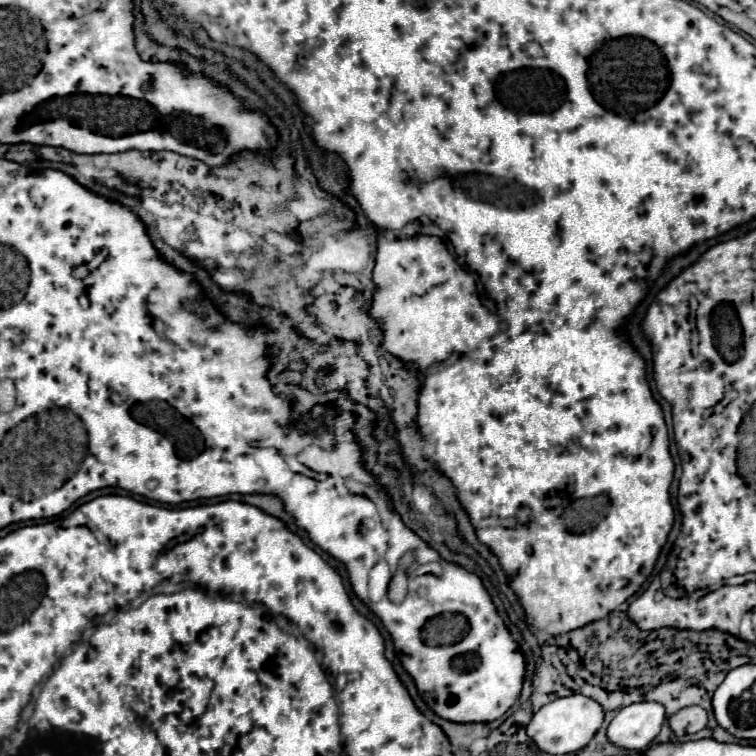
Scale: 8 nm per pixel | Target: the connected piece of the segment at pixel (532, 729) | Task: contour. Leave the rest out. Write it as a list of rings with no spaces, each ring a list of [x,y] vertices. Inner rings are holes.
[[[572,694],[566,698],[556,698],[554,702],[548,702],[538,712],[534,712],[526,726],[526,732],[542,752],[568,754],[584,748],[592,740],[594,732],[602,726],[602,722],[604,712],[598,702],[582,694]]]

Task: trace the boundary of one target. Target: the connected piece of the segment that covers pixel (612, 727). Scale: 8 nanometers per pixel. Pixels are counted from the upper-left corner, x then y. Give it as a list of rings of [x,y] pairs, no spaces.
[[[636,702],[624,706],[606,728],[614,746],[624,750],[644,750],[660,732],[666,720],[664,706],[658,702]]]

